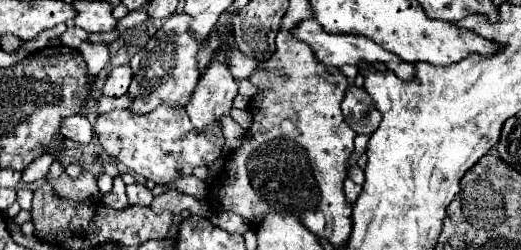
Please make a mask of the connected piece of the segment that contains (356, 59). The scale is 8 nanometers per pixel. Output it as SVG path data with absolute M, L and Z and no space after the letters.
M309 19L309 21L303 21L299 27L295 27L295 37L299 37L301 41L305 41L313 51L315 51L315 57L323 63L323 65L333 65L333 67L343 67L343 65L361 65L361 63L385 63L385 67L393 73L399 75L399 79L403 81L411 81L415 77L415 65L407 65L405 61L399 61L399 57L395 57L393 53L387 53L383 47L375 45L373 41L367 41L367 37L347 37L347 35L331 35L327 33L319 21L315 19Z

